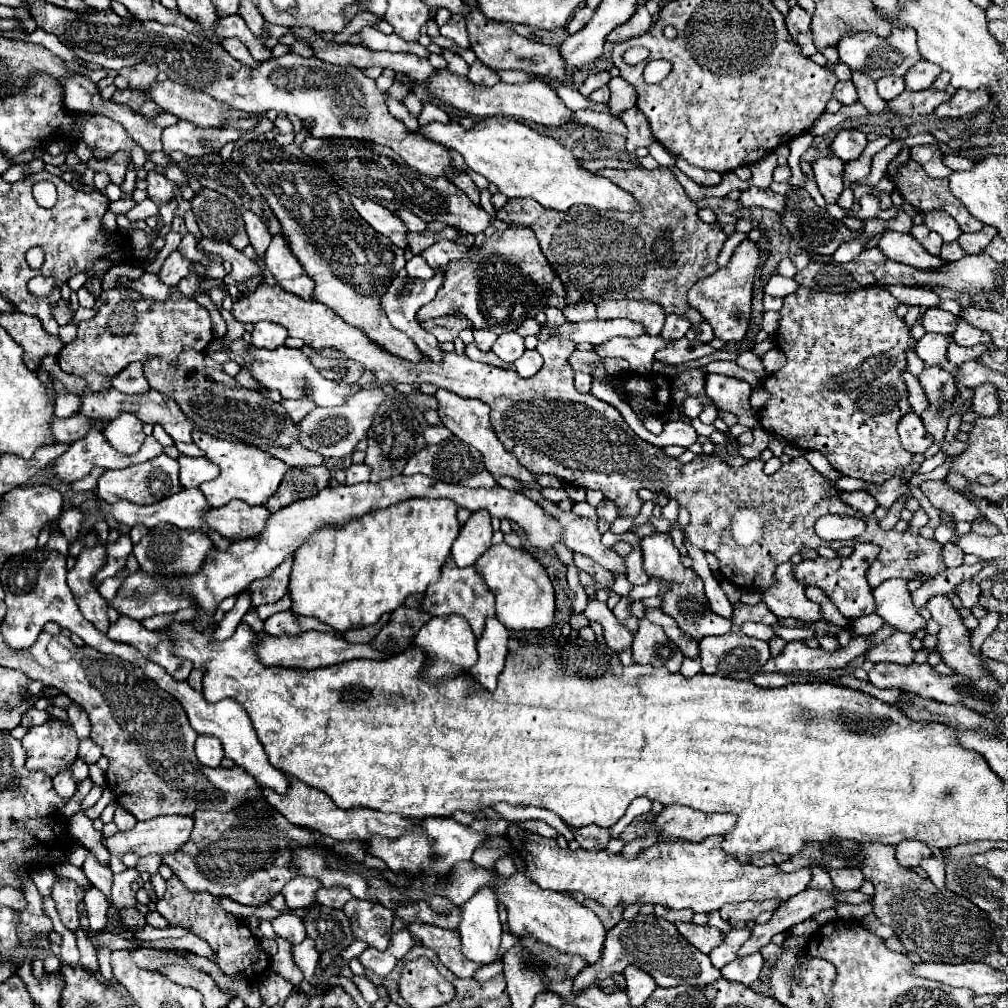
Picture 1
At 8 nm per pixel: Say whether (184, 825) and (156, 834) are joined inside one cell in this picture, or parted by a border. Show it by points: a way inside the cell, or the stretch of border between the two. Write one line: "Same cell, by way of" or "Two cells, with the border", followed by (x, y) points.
Same cell, by way of (170, 825)

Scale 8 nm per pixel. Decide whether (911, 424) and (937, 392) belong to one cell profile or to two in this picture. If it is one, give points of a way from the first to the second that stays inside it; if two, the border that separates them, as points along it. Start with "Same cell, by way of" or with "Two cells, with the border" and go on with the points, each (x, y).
Two cells, with the border (920, 416), (920, 418), (922, 419), (922, 423), (926, 428), (926, 431), (933, 437), (933, 444), (923, 454)

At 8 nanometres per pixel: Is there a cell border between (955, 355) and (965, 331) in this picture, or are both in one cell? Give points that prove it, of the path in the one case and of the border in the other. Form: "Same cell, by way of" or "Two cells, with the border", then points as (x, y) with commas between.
Two cells, with the border (952, 342), (955, 342), (957, 343), (957, 345), (962, 345), (963, 347), (968, 348), (974, 347), (978, 344), (983, 344), (987, 346)

